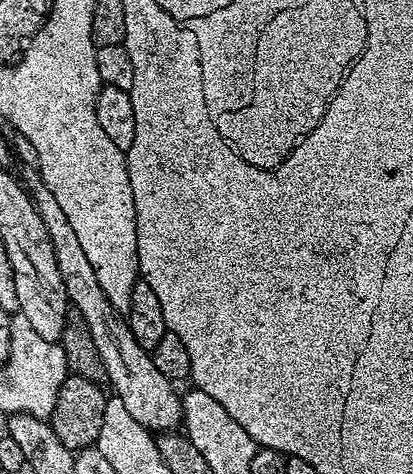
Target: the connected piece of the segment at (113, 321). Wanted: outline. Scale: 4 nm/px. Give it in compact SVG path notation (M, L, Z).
M24 167L22 182L28 188L28 194L34 201L34 209L38 209L38 217L42 217L42 225L46 225L46 233L50 233L50 245L54 245L54 261L58 261L58 273L62 273L62 285L66 285L68 302L75 310L82 313L86 325L90 325L90 337L94 337L94 345L98 345L98 354L102 357L102 365L106 365L108 383L113 387L115 398L126 405L126 410L134 416L138 425L147 427L153 433L175 431L183 420L183 401L181 392L176 392L173 380L158 373L158 365L154 365L151 354L134 341L134 333L130 333L127 322L121 312L115 311L106 301L106 293L102 293L102 285L98 285L98 277L94 274L94 265L86 258L86 252L74 234L66 213L58 206L58 201L50 189L42 181L39 170L35 167Z

